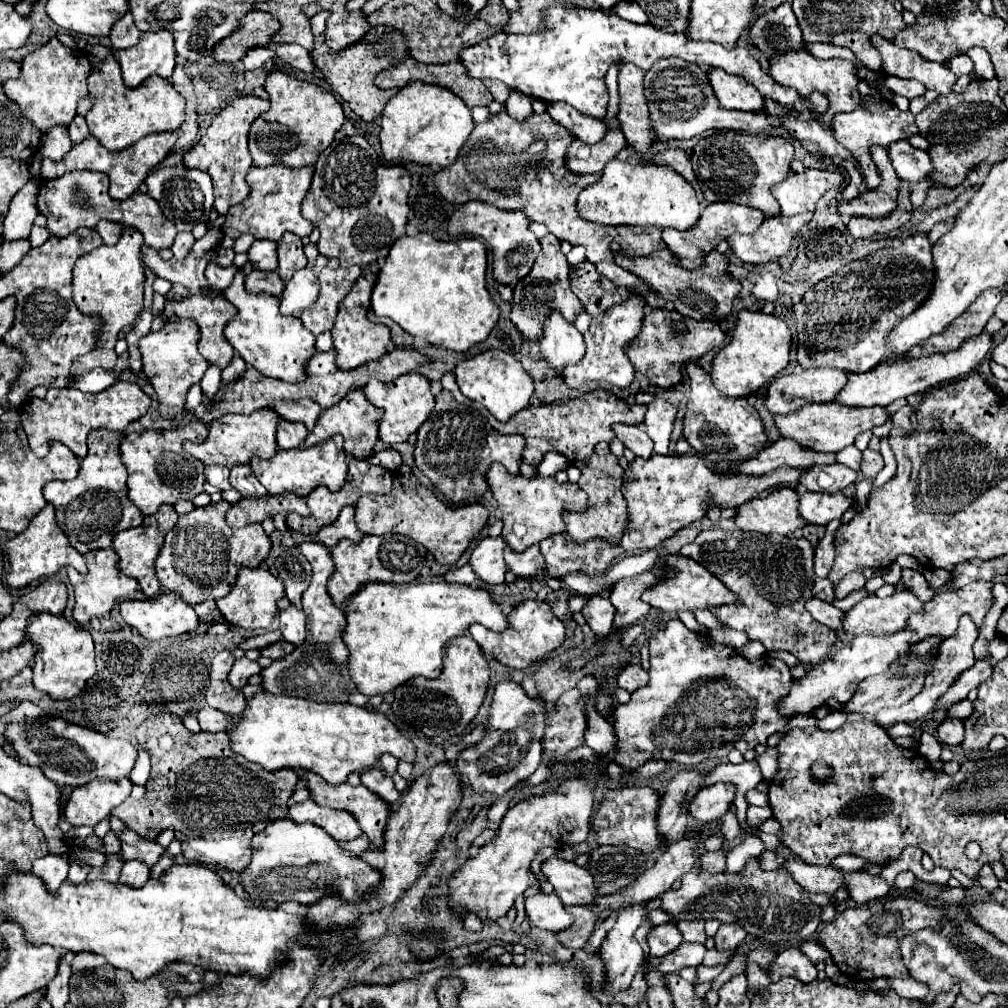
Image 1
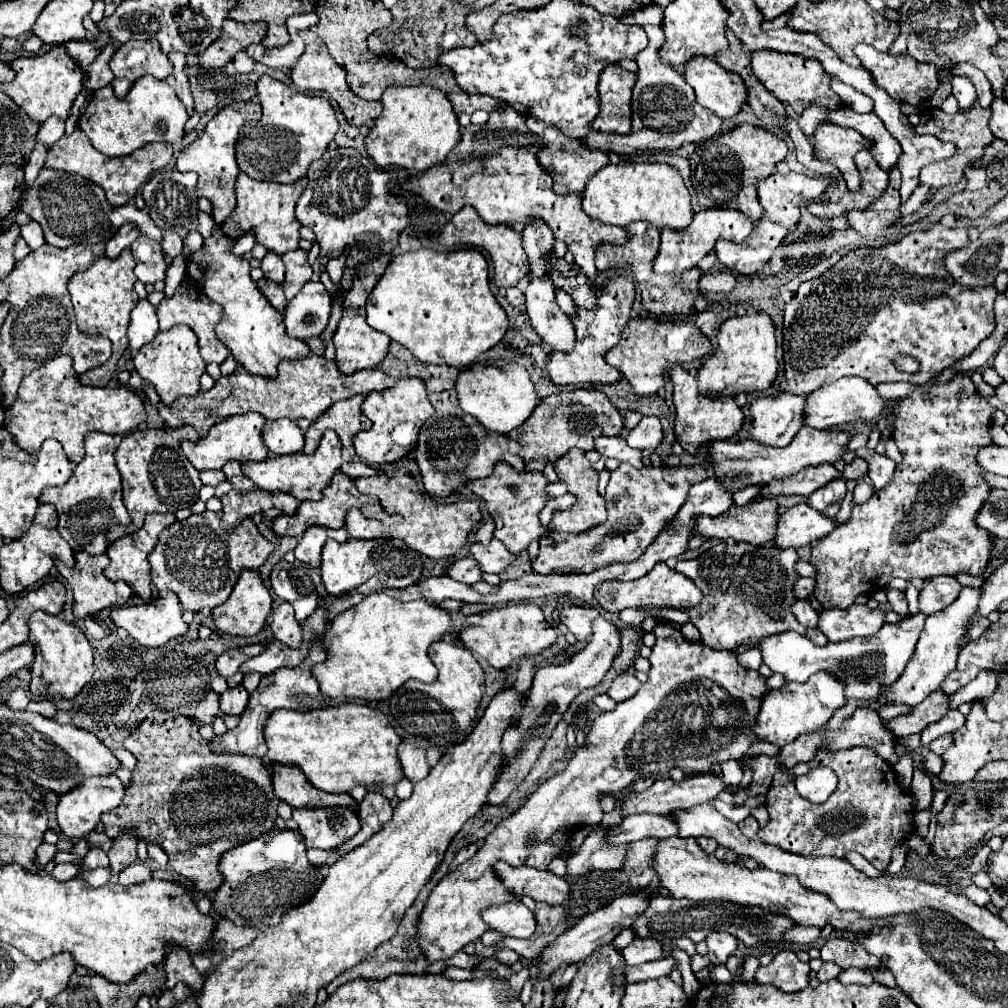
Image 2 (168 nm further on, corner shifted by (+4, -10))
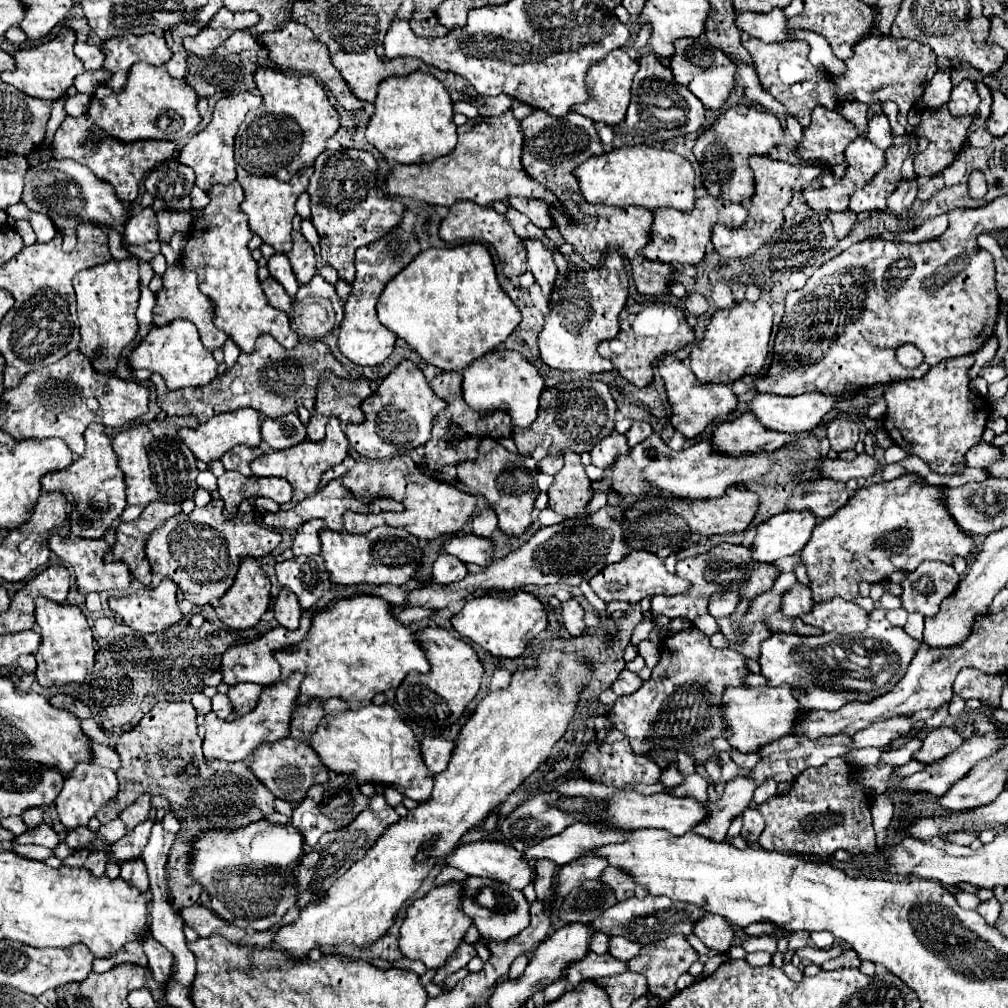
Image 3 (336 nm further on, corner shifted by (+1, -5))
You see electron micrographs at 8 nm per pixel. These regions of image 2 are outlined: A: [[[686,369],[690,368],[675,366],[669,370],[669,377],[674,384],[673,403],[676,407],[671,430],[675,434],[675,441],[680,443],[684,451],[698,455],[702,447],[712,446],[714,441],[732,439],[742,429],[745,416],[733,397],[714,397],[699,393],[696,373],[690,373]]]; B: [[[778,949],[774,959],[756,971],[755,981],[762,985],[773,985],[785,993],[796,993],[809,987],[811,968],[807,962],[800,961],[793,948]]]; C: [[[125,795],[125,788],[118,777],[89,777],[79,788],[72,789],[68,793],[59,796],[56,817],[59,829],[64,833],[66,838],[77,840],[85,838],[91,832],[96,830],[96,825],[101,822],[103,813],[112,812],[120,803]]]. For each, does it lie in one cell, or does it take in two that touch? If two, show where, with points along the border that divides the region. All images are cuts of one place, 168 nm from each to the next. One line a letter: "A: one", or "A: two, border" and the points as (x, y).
A: one
B: one
C: one

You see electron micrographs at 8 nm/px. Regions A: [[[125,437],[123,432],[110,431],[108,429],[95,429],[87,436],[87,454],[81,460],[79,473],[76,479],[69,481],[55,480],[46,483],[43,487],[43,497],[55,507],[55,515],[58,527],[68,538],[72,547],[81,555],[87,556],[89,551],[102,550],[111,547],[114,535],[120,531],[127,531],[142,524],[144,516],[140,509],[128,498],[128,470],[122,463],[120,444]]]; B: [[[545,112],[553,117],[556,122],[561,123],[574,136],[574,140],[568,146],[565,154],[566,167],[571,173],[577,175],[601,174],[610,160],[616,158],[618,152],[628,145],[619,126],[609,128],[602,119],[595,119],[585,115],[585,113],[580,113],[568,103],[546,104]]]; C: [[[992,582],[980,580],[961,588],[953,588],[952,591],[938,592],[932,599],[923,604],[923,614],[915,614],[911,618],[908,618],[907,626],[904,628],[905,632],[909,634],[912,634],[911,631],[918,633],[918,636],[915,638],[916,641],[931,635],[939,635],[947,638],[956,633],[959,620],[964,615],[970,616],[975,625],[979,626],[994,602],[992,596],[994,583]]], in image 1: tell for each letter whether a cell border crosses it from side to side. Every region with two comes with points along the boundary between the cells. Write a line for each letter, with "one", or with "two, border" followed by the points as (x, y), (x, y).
A: one
B: two, border (609, 128), (605, 135), (593, 144), (588, 144), (579, 138), (574, 138)
C: one

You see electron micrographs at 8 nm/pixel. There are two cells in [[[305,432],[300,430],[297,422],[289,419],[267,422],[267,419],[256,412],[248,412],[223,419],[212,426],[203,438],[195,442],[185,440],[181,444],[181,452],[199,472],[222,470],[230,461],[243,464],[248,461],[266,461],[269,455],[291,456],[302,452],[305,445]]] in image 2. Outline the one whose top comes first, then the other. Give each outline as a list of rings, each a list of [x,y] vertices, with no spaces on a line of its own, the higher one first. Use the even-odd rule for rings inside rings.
[[[248,412],[223,419],[220,423],[212,426],[203,438],[195,442],[185,440],[181,444],[181,452],[199,472],[210,470],[222,470],[230,461],[243,464],[248,461],[266,461],[270,455],[262,433],[267,425],[267,419],[256,412]]]
[[[285,418],[267,422],[262,437],[269,454],[273,456],[291,456],[302,452],[305,445],[305,432],[300,430],[297,422]]]

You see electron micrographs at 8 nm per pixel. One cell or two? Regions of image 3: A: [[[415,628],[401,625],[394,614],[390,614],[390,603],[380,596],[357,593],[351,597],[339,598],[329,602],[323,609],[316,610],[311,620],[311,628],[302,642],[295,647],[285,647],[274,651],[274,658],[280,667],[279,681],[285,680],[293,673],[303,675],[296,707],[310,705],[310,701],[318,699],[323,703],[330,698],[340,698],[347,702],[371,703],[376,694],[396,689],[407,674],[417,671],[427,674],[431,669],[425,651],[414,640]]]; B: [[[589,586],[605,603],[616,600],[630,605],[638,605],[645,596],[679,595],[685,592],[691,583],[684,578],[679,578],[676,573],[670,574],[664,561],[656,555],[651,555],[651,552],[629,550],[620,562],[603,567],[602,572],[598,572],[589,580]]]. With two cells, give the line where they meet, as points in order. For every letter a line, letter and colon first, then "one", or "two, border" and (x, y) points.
A: one
B: one

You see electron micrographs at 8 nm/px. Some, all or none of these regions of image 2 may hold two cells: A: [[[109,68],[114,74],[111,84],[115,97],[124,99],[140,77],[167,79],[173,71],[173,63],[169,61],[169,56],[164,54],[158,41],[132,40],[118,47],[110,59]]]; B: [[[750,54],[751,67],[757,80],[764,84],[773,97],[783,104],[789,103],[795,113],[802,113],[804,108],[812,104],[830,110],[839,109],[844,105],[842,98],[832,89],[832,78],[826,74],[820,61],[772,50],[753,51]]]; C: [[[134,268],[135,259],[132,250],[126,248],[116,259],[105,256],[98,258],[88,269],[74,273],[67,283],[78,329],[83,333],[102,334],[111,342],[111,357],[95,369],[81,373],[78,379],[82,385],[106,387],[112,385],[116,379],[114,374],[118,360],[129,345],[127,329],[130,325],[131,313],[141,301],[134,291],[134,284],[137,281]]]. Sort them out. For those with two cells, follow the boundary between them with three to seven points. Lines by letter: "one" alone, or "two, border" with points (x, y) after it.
A: one
B: one
C: one

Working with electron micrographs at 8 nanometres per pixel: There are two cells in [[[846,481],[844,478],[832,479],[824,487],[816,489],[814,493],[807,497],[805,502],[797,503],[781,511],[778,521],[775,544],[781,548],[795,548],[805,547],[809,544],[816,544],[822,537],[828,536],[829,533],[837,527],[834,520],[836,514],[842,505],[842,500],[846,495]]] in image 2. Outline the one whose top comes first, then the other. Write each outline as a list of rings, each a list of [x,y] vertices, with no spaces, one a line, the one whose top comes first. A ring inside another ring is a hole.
[[[844,478],[832,479],[824,487],[816,489],[805,501],[809,507],[817,509],[829,518],[836,518],[846,495],[846,481]]]
[[[806,502],[781,511],[778,521],[775,544],[781,548],[805,547],[816,544],[822,537],[837,527],[833,518],[826,517],[817,509],[809,507]]]

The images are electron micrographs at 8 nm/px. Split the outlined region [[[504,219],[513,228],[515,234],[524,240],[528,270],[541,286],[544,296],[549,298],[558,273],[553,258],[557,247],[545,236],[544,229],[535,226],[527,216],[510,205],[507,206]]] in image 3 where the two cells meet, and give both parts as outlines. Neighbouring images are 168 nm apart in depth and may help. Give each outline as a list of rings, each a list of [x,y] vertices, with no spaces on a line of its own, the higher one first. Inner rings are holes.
[[[507,206],[507,213],[504,213],[504,219],[513,228],[515,234],[522,238],[522,240],[528,240],[528,237],[538,238],[542,240],[544,244],[549,247],[550,250],[556,251],[555,244],[545,236],[544,229],[538,228],[535,224],[531,223],[527,216],[515,210],[512,206]]]
[[[528,237],[524,241],[528,270],[532,272],[535,281],[542,288],[544,296],[549,298],[557,277],[557,266],[554,261],[554,251],[550,250],[542,240]]]

